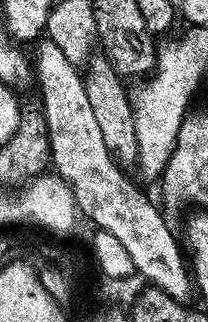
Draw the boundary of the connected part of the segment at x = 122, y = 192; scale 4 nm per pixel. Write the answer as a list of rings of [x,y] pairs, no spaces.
[[[47,37],[39,38],[32,52],[32,65],[36,85],[40,87],[42,95],[42,114],[45,119],[46,133],[49,135],[51,166],[55,174],[59,176],[73,193],[74,202],[77,203],[79,212],[86,216],[102,230],[108,232],[113,240],[116,240],[128,251],[128,255],[134,264],[134,273],[142,276],[146,283],[153,288],[164,291],[177,301],[185,302],[186,296],[192,293],[192,273],[184,260],[184,249],[170,229],[163,215],[157,207],[134,184],[129,183],[123,172],[125,170],[114,160],[108,151],[97,124],[96,115],[93,114],[86,89],[85,80],[77,66],[65,58],[64,51],[52,43]]]

